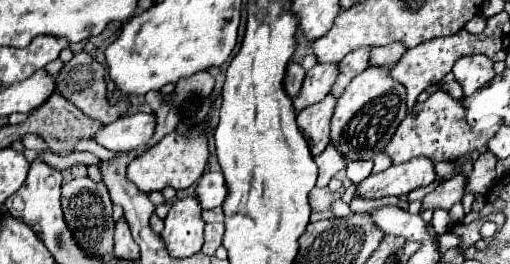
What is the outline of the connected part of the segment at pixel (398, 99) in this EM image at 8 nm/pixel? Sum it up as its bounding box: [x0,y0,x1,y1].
[332,68,406,160]

